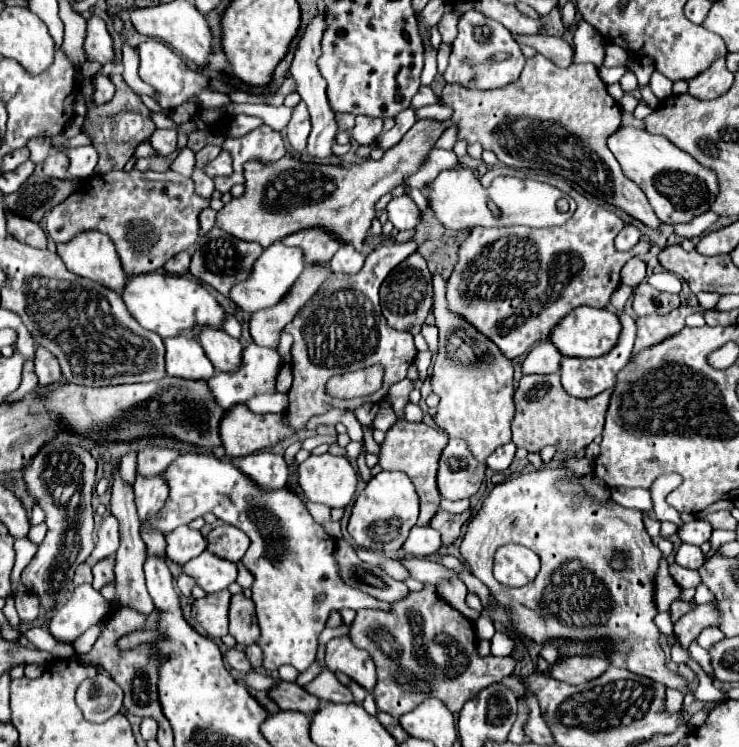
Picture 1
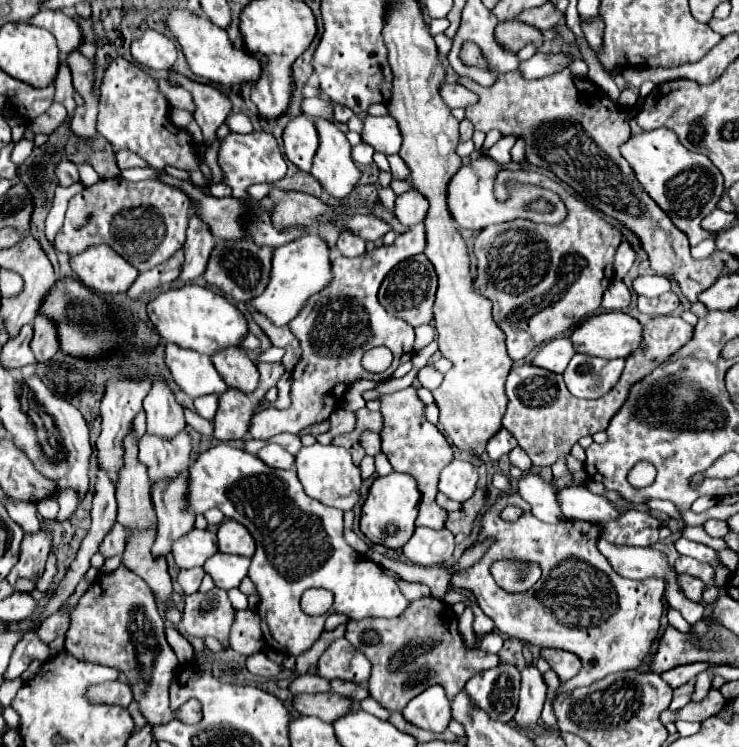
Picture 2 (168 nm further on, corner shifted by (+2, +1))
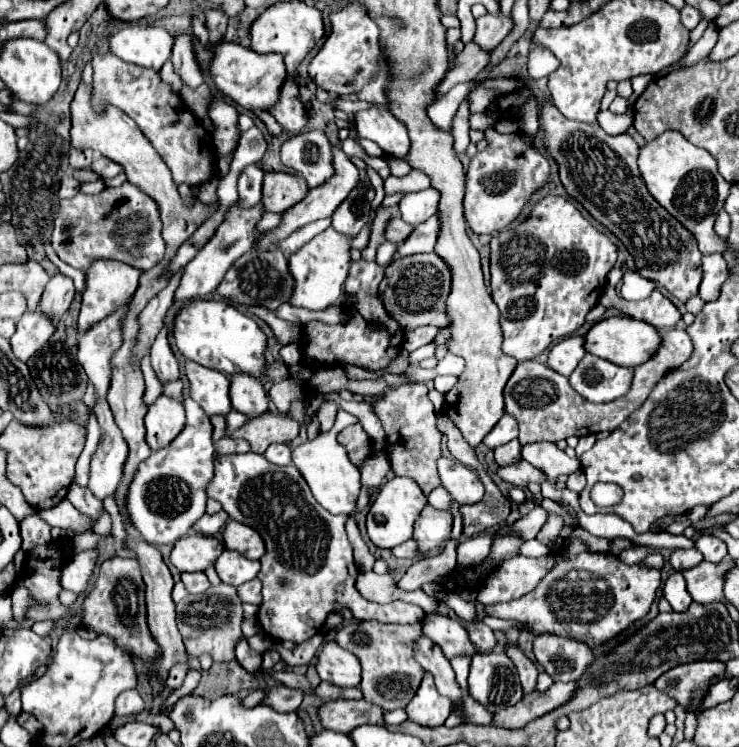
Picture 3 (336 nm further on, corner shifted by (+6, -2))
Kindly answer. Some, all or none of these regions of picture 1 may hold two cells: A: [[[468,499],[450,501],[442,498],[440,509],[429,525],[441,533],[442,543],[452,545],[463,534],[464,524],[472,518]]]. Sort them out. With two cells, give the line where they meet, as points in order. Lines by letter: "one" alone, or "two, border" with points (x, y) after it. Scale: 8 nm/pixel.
A: two, border (440, 508), (452, 513), (460, 513), (469, 508)

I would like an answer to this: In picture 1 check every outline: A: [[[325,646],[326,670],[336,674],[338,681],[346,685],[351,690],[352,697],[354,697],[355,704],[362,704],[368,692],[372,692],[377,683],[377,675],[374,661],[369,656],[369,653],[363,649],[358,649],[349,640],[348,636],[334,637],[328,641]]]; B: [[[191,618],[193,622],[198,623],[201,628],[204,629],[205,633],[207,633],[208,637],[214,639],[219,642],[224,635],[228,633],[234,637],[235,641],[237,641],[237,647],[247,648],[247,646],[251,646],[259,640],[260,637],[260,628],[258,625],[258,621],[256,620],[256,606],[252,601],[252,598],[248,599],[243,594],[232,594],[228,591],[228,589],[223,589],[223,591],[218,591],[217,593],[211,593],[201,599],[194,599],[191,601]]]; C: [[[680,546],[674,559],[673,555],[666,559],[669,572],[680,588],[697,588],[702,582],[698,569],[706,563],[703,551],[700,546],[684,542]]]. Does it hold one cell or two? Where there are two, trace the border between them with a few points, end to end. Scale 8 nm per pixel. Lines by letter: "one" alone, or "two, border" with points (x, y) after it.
A: two, border (336, 674), (344, 672), (367, 692)
B: two, border (232, 594), (227, 612), (228, 632)
C: two, border (674, 558), (683, 567), (695, 568), (697, 570)

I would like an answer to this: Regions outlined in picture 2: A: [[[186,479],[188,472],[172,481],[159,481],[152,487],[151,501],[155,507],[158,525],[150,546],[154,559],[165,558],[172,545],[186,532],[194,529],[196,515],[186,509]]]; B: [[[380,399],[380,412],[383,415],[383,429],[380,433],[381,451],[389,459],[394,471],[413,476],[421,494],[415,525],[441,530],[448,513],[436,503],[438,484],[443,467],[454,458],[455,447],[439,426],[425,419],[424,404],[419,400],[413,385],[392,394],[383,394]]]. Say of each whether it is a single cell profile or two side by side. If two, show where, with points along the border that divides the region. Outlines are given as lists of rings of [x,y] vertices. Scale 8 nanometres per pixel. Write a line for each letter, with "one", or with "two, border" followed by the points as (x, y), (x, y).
A: one
B: one

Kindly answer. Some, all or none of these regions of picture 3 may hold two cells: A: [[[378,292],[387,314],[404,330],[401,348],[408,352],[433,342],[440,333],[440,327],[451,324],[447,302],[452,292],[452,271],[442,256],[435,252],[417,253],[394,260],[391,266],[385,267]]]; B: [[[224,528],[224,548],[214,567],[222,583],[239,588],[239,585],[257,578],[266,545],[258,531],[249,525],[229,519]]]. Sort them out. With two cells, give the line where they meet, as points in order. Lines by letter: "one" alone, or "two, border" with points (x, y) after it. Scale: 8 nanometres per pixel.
A: two, border (439, 327), (421, 325), (404, 330)
B: two, border (224, 548), (239, 550), (249, 558), (259, 560)

